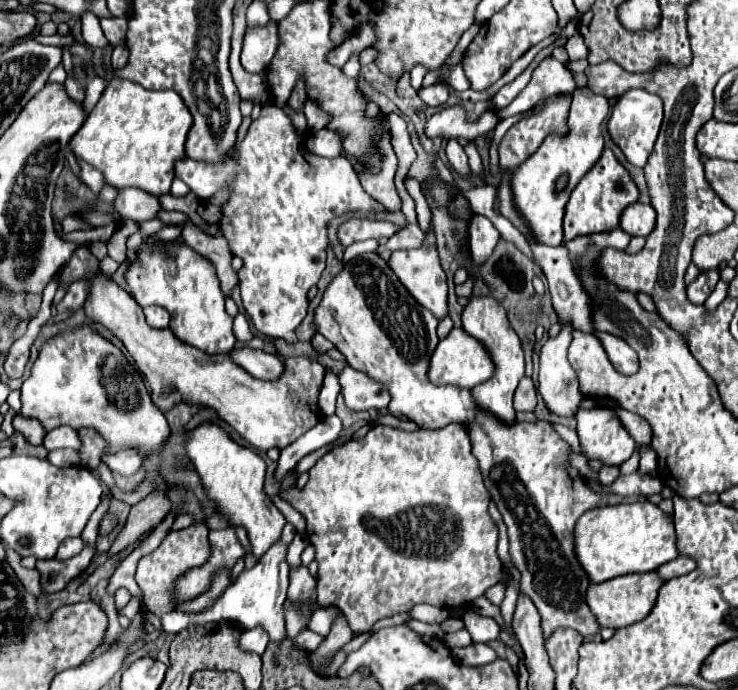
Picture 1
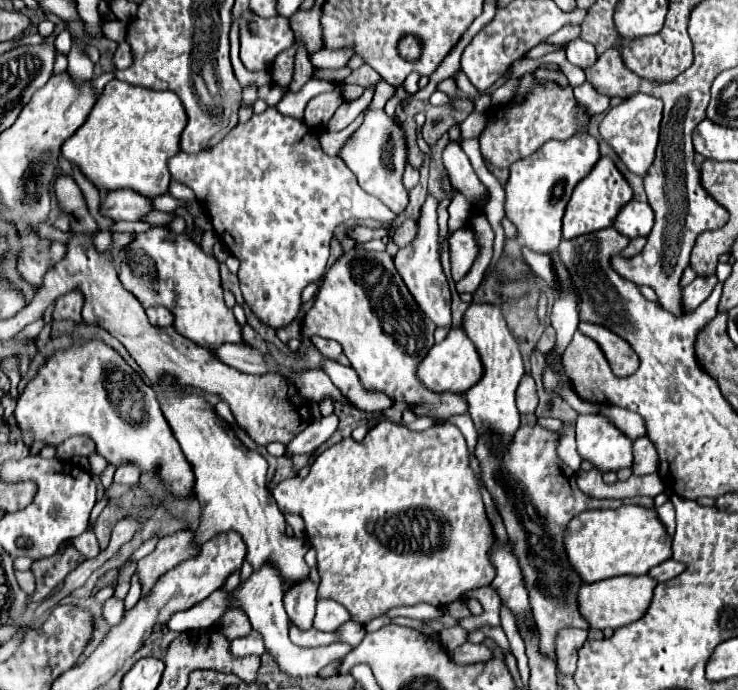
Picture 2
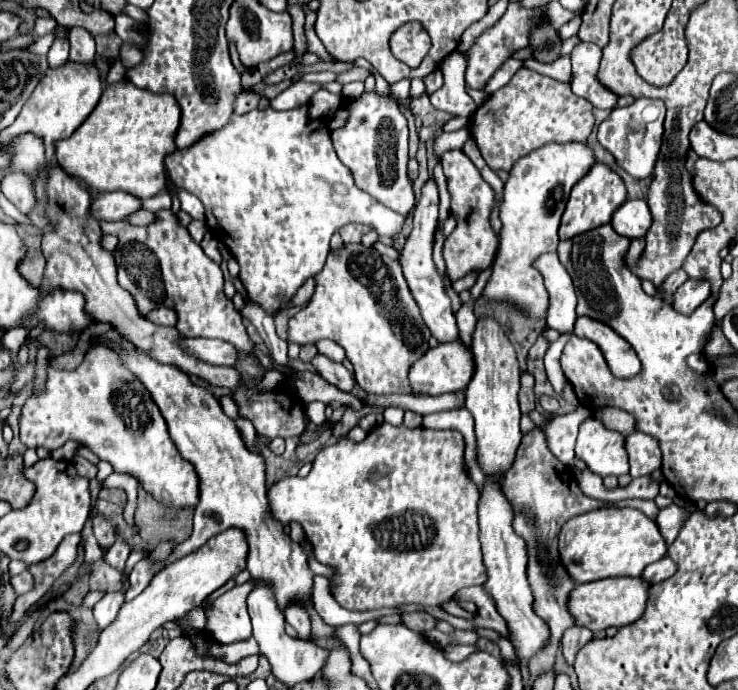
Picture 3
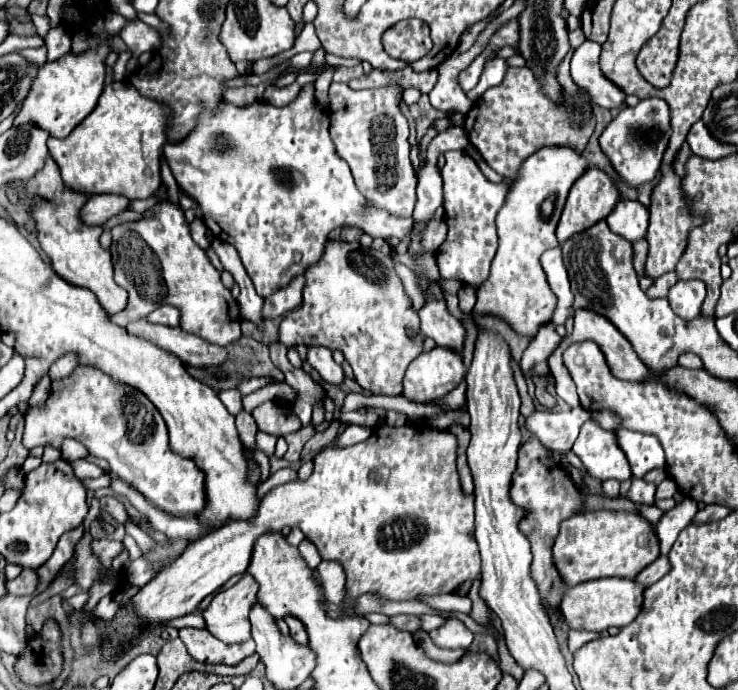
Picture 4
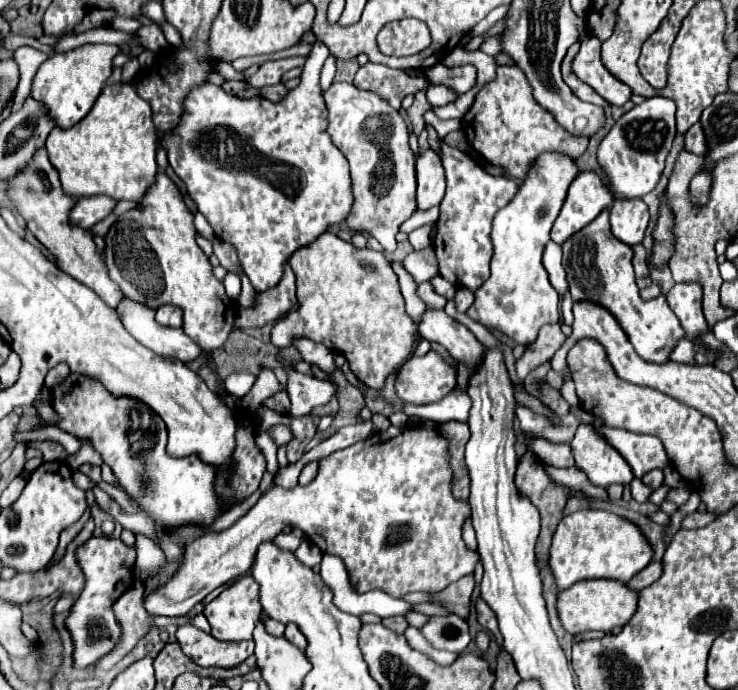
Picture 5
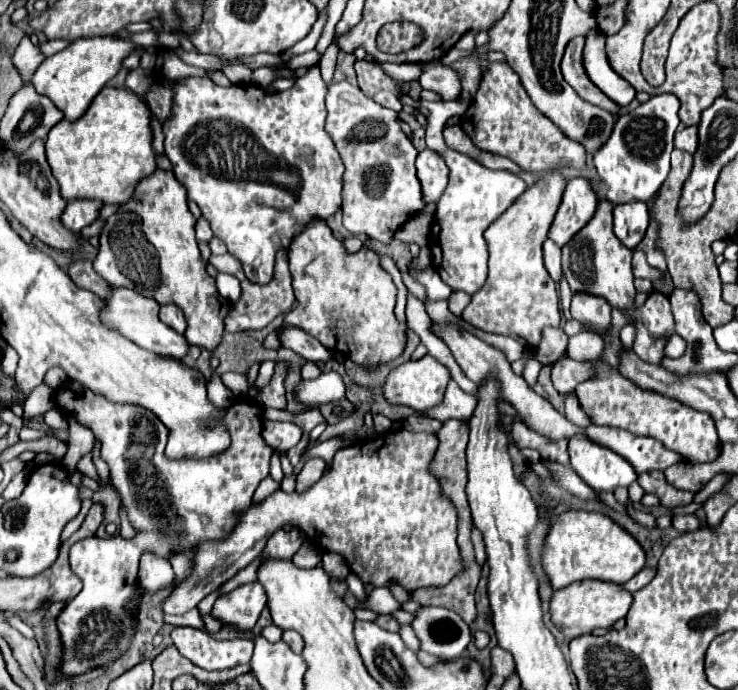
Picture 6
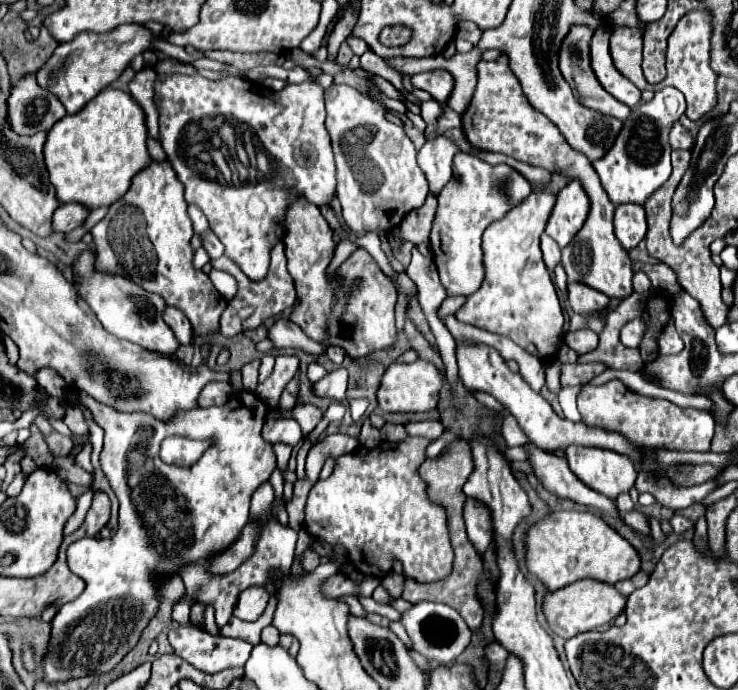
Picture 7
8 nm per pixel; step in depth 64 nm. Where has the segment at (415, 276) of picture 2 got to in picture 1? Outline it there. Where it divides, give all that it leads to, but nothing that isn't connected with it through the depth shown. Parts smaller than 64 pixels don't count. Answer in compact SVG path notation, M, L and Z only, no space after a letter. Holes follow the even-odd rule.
M430 230L426 236L426 242L422 248L418 250L396 250L392 252L388 266L392 268L392 272L396 272L398 280L408 288L408 292L424 306L428 308L436 318L444 318L448 314L448 304L446 304L446 294L448 294L448 286L446 286L446 276L440 268L440 260L438 260L438 252L436 252L436 240L434 240L434 232Z

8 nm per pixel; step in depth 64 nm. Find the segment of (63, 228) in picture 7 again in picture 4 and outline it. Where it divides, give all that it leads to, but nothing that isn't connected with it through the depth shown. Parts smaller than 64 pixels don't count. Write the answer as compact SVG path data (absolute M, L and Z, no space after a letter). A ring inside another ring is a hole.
M112 194L90 196L80 216L86 224L104 224L112 216L128 210L128 206L130 206L130 200L126 196L112 196Z

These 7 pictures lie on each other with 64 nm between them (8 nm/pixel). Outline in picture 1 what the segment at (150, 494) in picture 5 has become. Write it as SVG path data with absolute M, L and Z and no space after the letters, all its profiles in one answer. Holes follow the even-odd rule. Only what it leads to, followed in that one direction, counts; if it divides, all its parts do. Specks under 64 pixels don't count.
M88 324L66 328L42 344L32 374L22 384L20 414L38 418L48 432L62 424L74 430L94 428L108 442L106 454L136 446L140 456L148 456L170 436L170 426L152 404L140 372L124 358L120 348Z

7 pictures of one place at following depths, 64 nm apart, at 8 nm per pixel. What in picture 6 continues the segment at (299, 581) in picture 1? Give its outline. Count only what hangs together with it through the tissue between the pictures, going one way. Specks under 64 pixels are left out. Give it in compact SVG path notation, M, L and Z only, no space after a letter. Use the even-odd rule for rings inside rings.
M284 630L284 634L282 634L282 640L284 640L288 646L292 646L292 650L294 650L296 654L300 654L300 652L302 652L302 648L304 648L304 640L302 640L302 636L300 636L298 632Z

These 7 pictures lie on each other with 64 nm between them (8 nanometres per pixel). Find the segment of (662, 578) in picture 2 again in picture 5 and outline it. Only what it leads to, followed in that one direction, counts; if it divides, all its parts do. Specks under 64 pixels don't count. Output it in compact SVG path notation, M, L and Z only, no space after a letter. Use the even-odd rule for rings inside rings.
M652 562L652 564L648 564L644 570L640 570L640 572L628 582L628 586L630 586L632 590L640 592L642 588L650 586L660 574L662 574L662 562Z

